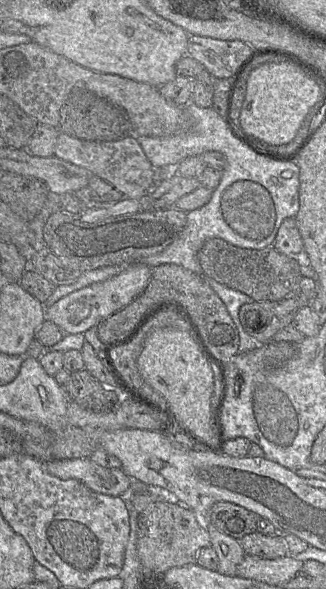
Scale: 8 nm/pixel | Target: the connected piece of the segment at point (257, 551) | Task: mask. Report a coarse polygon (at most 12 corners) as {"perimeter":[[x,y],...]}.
{"perimeter":[[254,532],[239,540],[245,554],[262,559],[291,556],[281,534]]}

